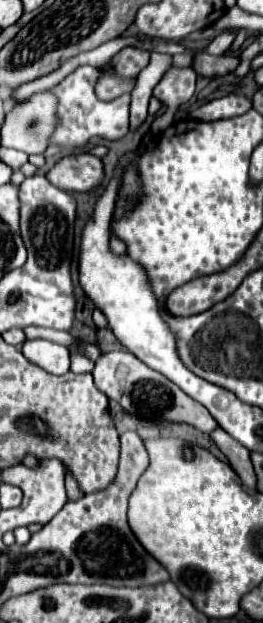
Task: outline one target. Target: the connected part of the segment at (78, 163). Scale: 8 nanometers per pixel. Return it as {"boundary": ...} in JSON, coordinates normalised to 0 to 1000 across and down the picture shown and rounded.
{"boundary":[[[346,246],[240,252],[179,284],[240,307],[346,307],[392,294],[392,262]]]}

